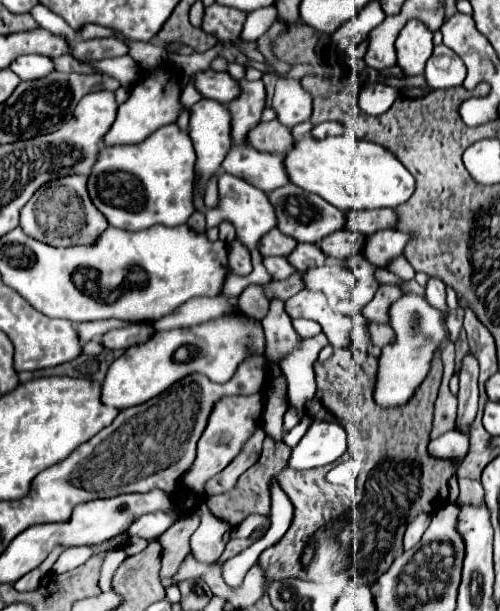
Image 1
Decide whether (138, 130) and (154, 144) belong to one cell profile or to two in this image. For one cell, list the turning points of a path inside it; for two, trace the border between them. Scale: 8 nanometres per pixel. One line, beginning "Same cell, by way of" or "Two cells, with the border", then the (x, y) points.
Two cells, with the border (103, 145), (137, 144), (146, 140), (158, 128), (163, 128), (166, 124), (176, 123)

